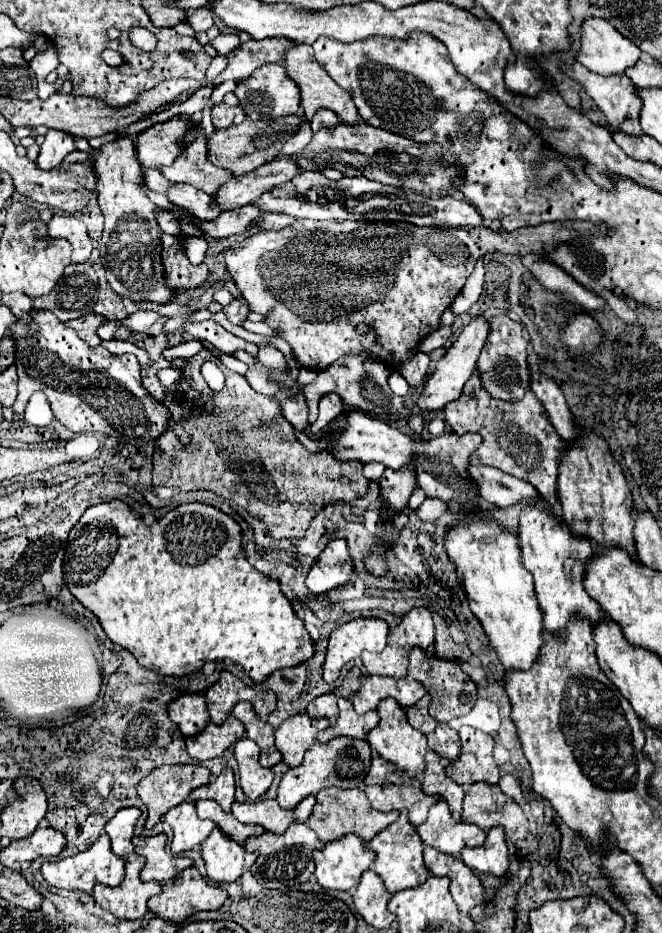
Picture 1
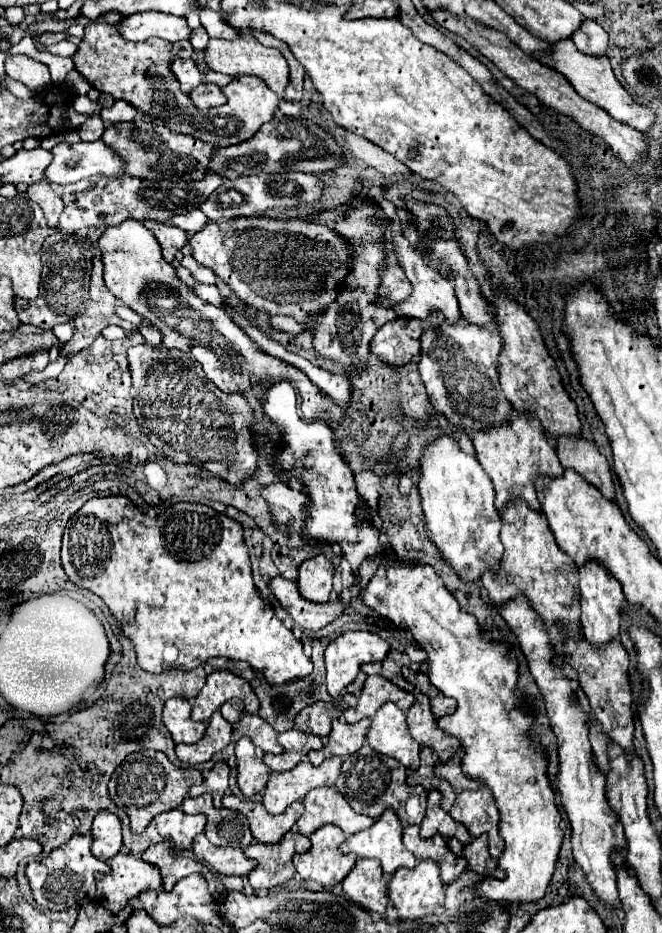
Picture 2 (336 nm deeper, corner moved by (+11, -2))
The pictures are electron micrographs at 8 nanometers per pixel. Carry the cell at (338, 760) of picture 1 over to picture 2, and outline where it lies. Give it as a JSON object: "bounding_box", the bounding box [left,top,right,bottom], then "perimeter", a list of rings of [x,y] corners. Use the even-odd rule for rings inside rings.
{"bounding_box":[262,757,342,815],"perimeter":[[[330,757],[318,767],[314,767],[308,761],[302,761],[288,773],[278,773],[270,777],[262,803],[272,815],[284,813],[284,809],[288,809],[290,803],[304,799],[304,795],[310,789],[322,787],[322,785],[328,785],[328,787],[336,785],[340,767],[342,767],[340,757]]]}

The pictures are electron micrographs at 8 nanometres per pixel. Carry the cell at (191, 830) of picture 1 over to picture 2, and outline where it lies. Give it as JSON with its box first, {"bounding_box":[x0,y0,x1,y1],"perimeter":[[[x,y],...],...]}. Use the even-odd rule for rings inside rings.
{"bounding_box":[154,809,206,849],"perimeter":[[[174,809],[168,813],[160,813],[154,817],[158,833],[172,841],[178,849],[188,849],[192,839],[204,831],[206,817],[204,815],[188,815],[182,809]]]}

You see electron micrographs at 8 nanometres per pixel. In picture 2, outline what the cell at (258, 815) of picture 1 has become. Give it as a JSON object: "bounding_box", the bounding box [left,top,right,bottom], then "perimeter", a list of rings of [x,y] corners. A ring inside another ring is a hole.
{"bounding_box":[222,795,304,843],"perimeter":[[[224,795],[222,805],[232,811],[240,811],[246,815],[250,831],[258,843],[278,843],[286,831],[300,819],[304,813],[302,801],[292,803],[284,813],[270,815],[262,803],[256,801],[240,801],[234,795]]]}

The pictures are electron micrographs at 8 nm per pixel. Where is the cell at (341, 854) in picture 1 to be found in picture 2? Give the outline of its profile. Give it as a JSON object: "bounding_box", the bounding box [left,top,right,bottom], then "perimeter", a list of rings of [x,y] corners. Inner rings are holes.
{"bounding_box":[294,825,356,889],"perimeter":[[[324,825],[310,835],[312,843],[318,843],[318,849],[294,855],[294,867],[306,881],[316,881],[328,889],[338,885],[356,863],[354,855],[344,855],[340,845],[344,843],[344,833],[336,825]]]}

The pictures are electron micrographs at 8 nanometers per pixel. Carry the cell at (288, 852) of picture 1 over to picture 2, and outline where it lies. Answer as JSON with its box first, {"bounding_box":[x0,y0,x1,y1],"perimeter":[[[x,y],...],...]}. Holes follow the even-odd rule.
{"bounding_box":[244,828,311,889],"perimeter":[[[293,828],[284,835],[280,842],[276,844],[257,843],[250,845],[244,850],[247,857],[256,860],[258,863],[257,866],[248,874],[248,879],[253,889],[271,889],[286,883],[294,877],[296,869],[292,864],[292,858],[296,853],[295,841],[308,841],[308,849],[311,847],[310,839],[300,834],[297,829]]]}

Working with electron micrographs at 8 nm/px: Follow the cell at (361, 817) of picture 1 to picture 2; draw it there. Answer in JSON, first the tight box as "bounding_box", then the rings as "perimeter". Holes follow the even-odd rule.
{"bounding_box":[296,787,374,835],"perimeter":[[[318,787],[312,789],[304,797],[304,813],[296,821],[298,831],[302,835],[312,835],[322,825],[338,825],[346,835],[354,835],[358,831],[368,829],[374,819],[354,813],[354,809],[348,805],[344,795],[340,795],[334,787]]]}

